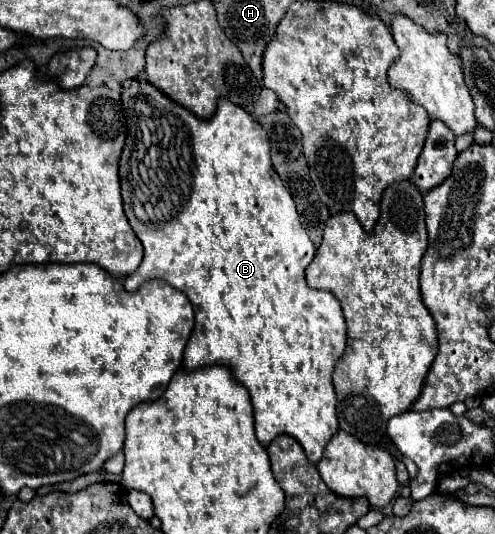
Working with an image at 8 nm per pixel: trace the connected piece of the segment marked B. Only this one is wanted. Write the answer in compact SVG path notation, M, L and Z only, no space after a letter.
M132 80L128 86L124 86L122 104L126 110L126 120L128 120L128 138L126 138L122 158L120 158L120 184L122 184L124 212L126 212L126 218L132 226L132 230L136 232L136 236L140 238L140 242L144 246L144 260L132 276L124 278L124 288L128 292L136 292L148 280L164 280L172 288L178 288L180 292L184 292L194 306L196 326L194 326L194 332L192 332L188 346L184 350L182 368L186 372L192 372L192 370L212 366L212 364L228 366L232 370L234 378L238 380L238 384L242 384L250 392L250 400L254 406L254 418L256 418L258 442L268 446L276 436L288 434L302 444L308 460L312 464L318 464L324 454L326 444L340 430L338 418L336 418L336 394L334 394L334 386L332 386L332 372L346 350L346 342L348 342L346 340L348 338L346 336L346 320L344 320L340 302L336 300L336 296L332 296L332 292L312 290L304 280L304 270L312 262L316 248L298 220L298 210L294 206L292 194L286 190L280 176L274 172L274 168L270 164L270 142L268 142L266 130L258 122L254 122L254 118L246 110L232 104L228 98L220 98L218 110L212 118L198 120L194 114L190 114L186 108L172 102L168 96L164 96L158 88L154 88L146 80L144 82Z

